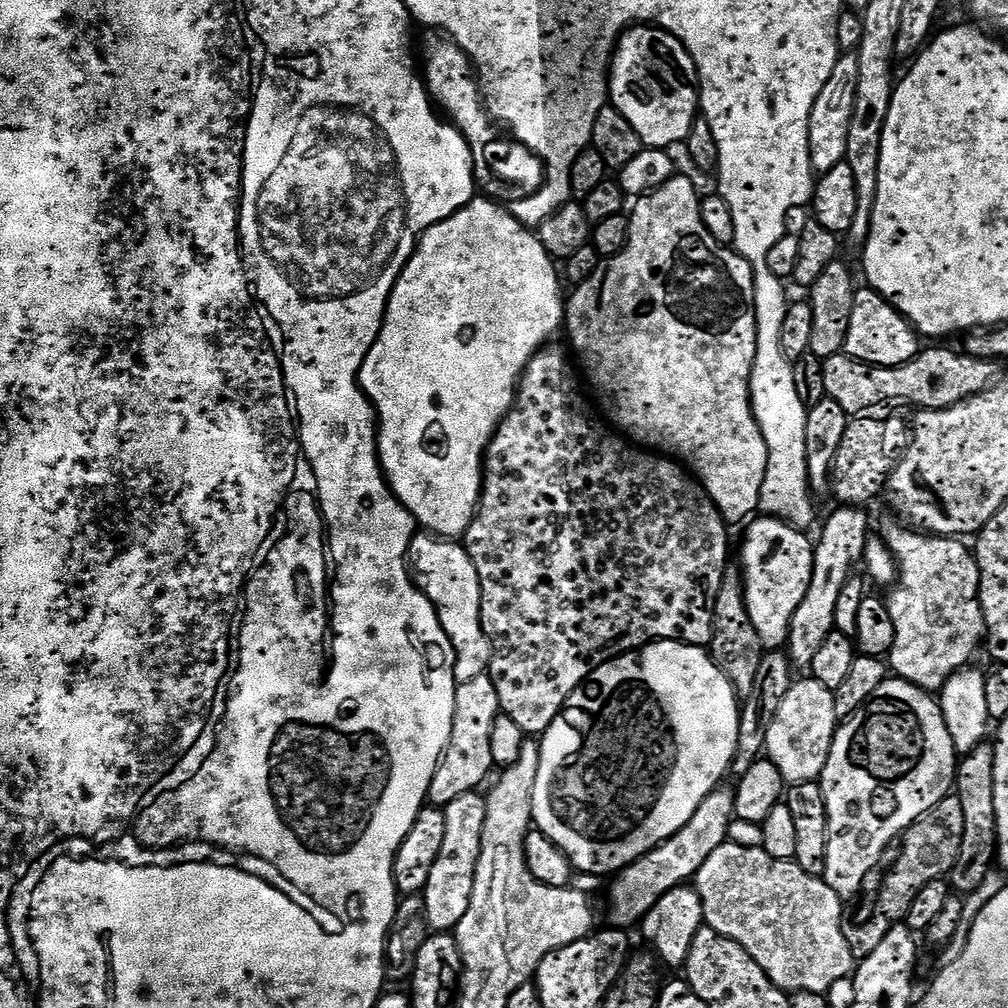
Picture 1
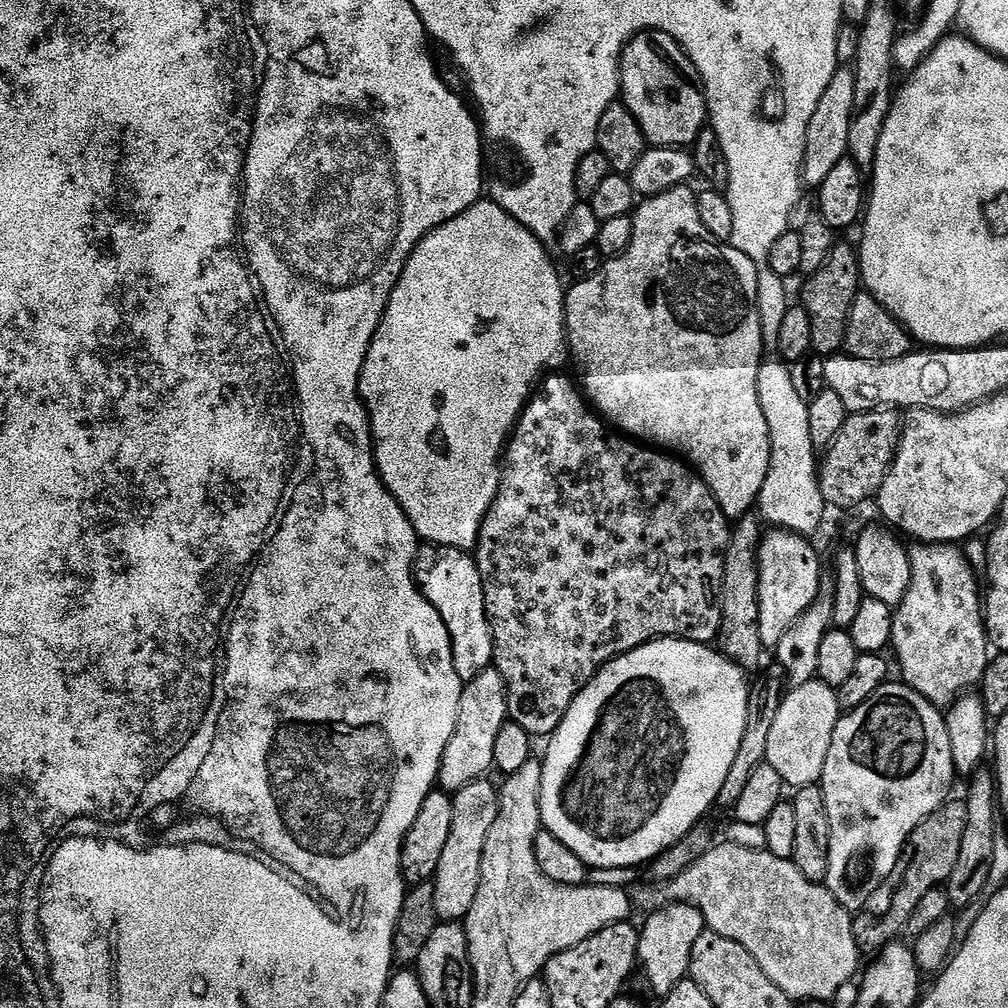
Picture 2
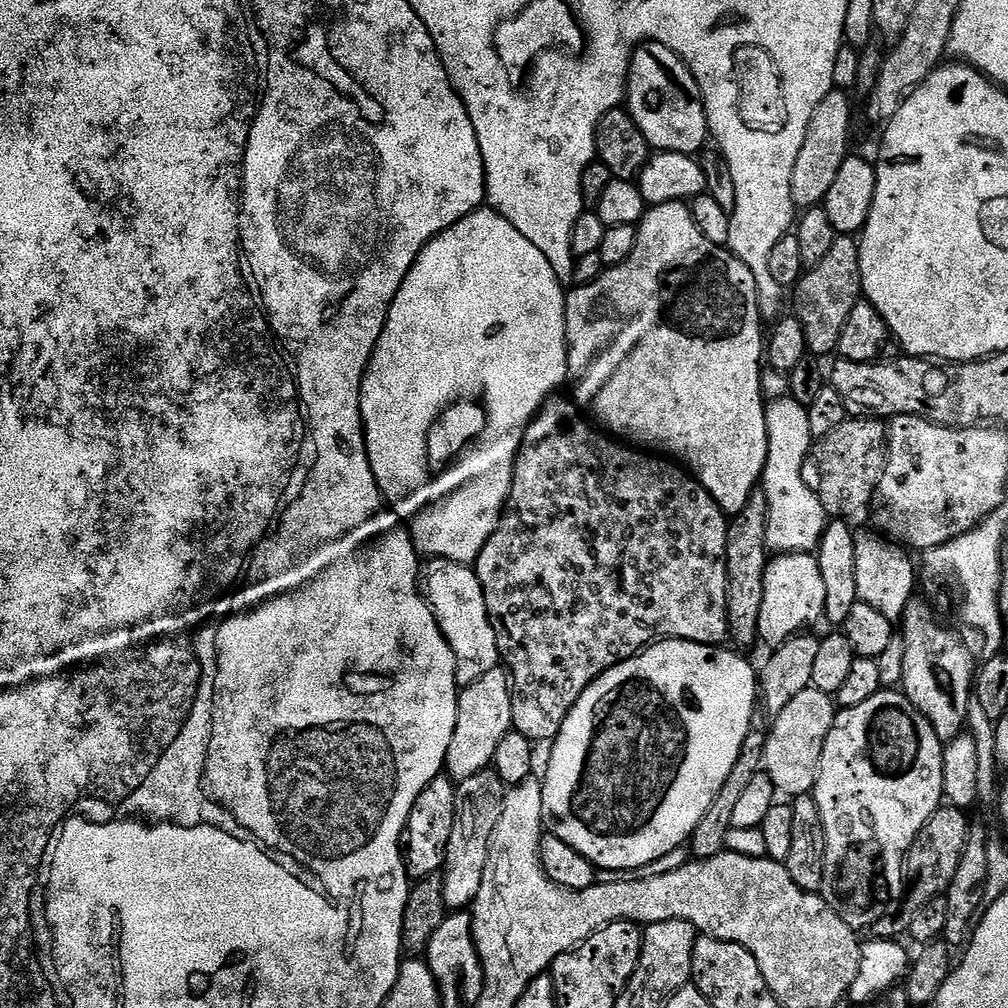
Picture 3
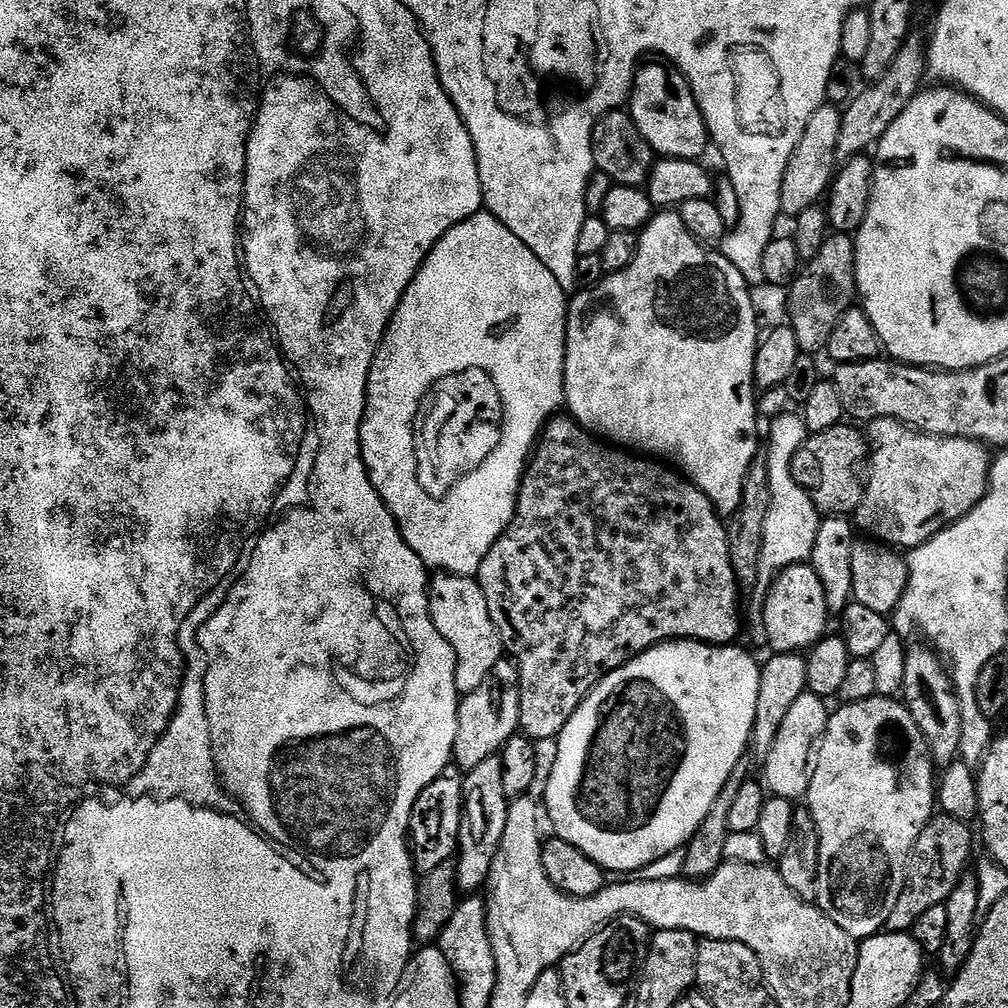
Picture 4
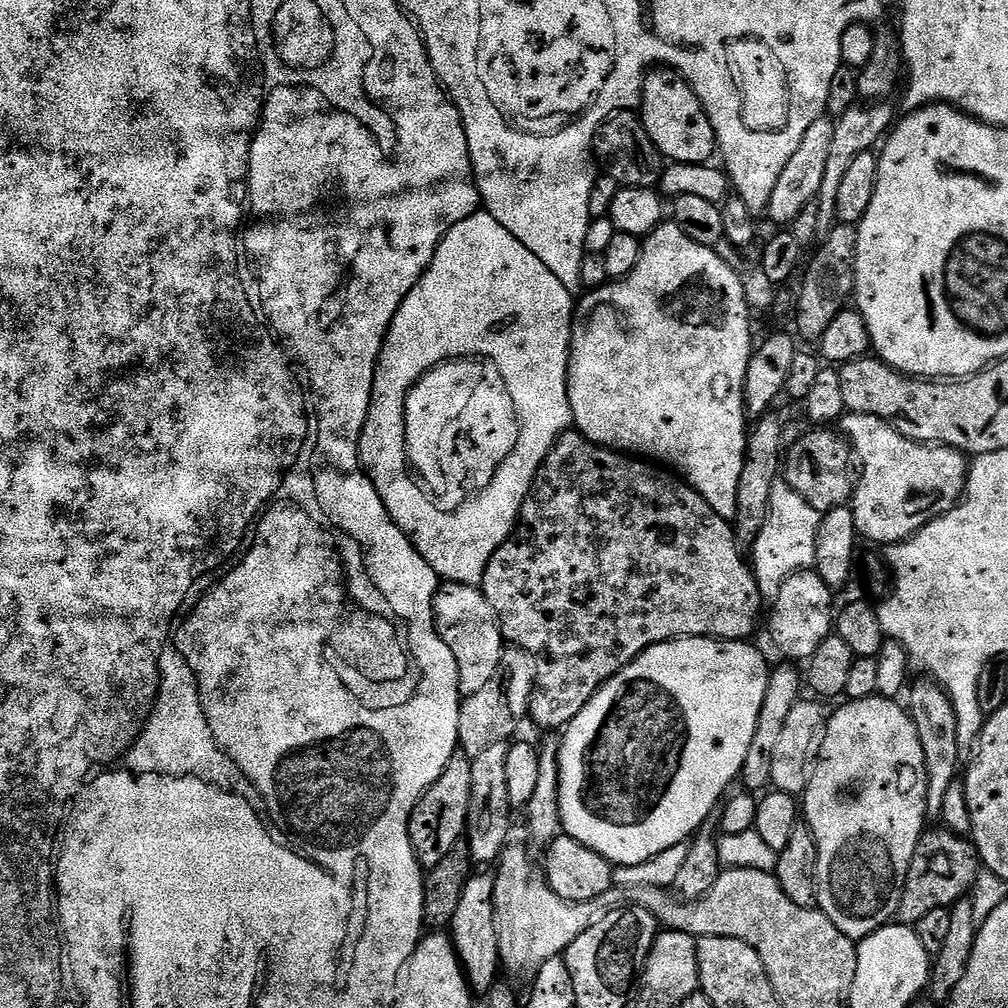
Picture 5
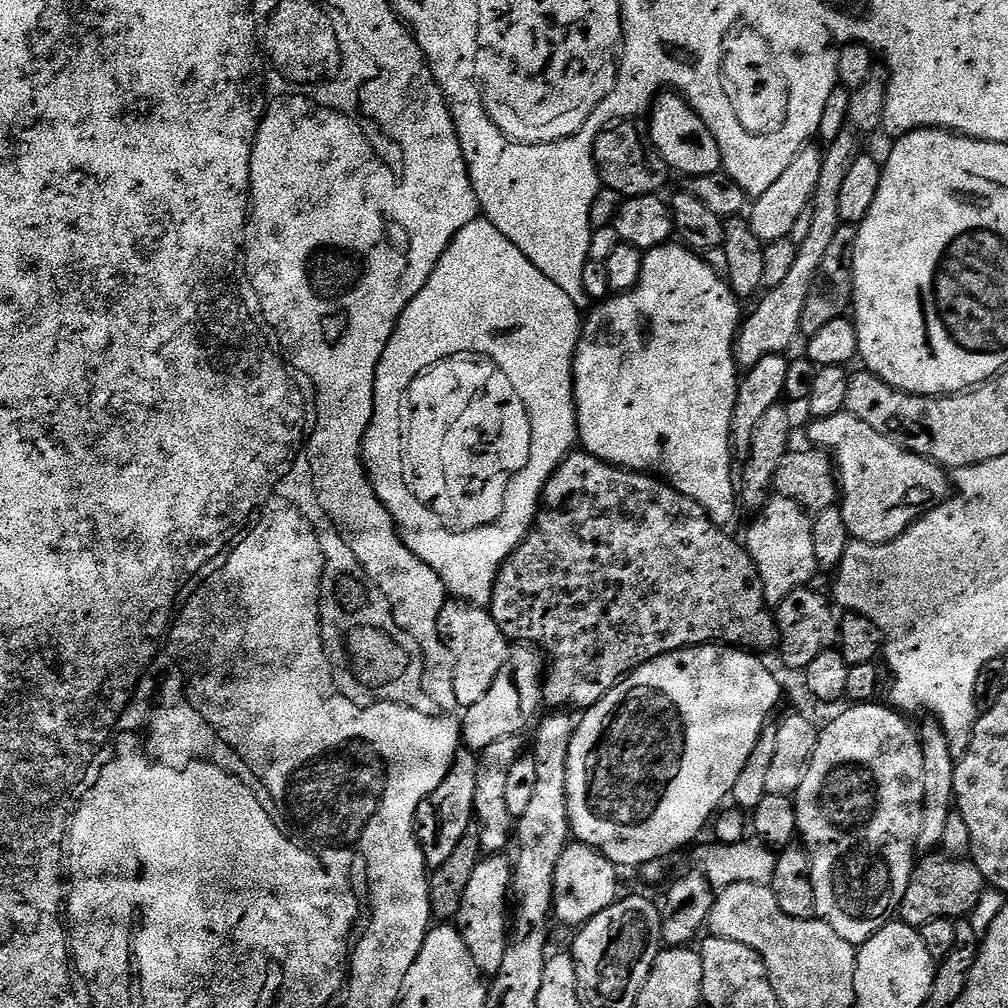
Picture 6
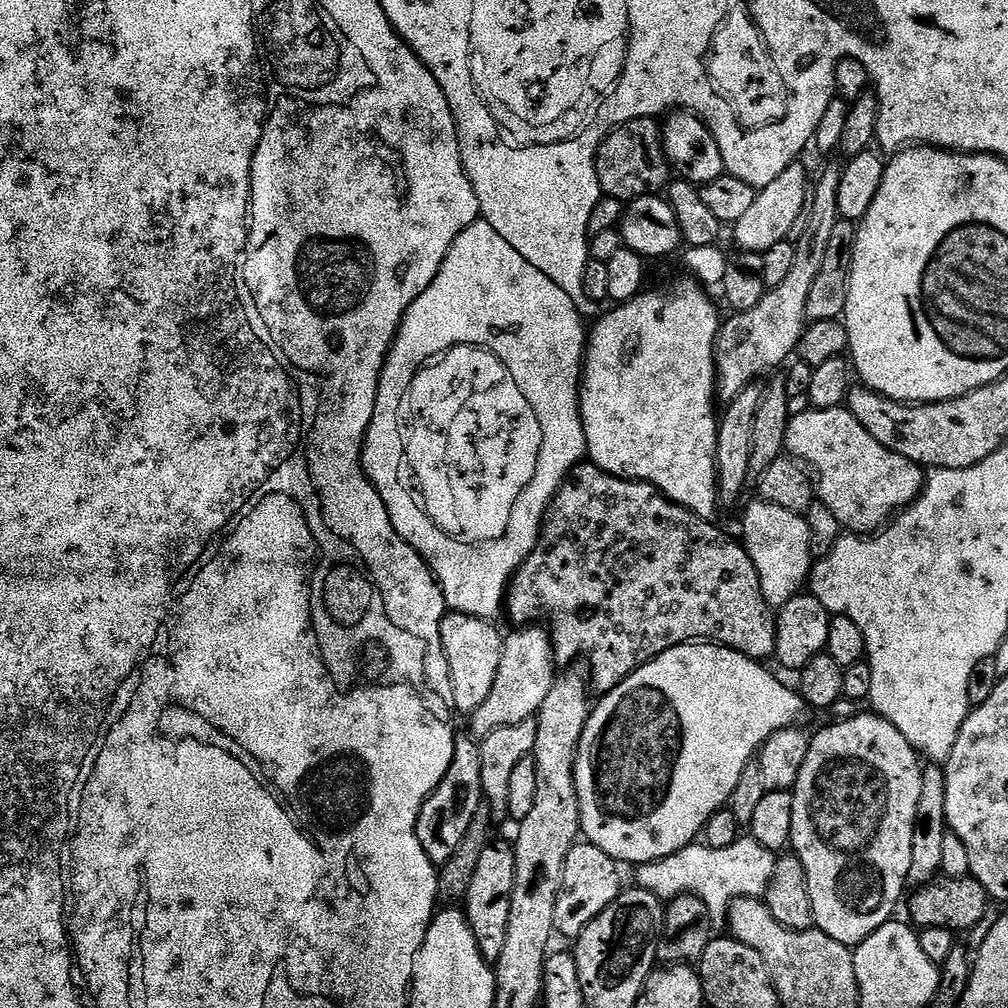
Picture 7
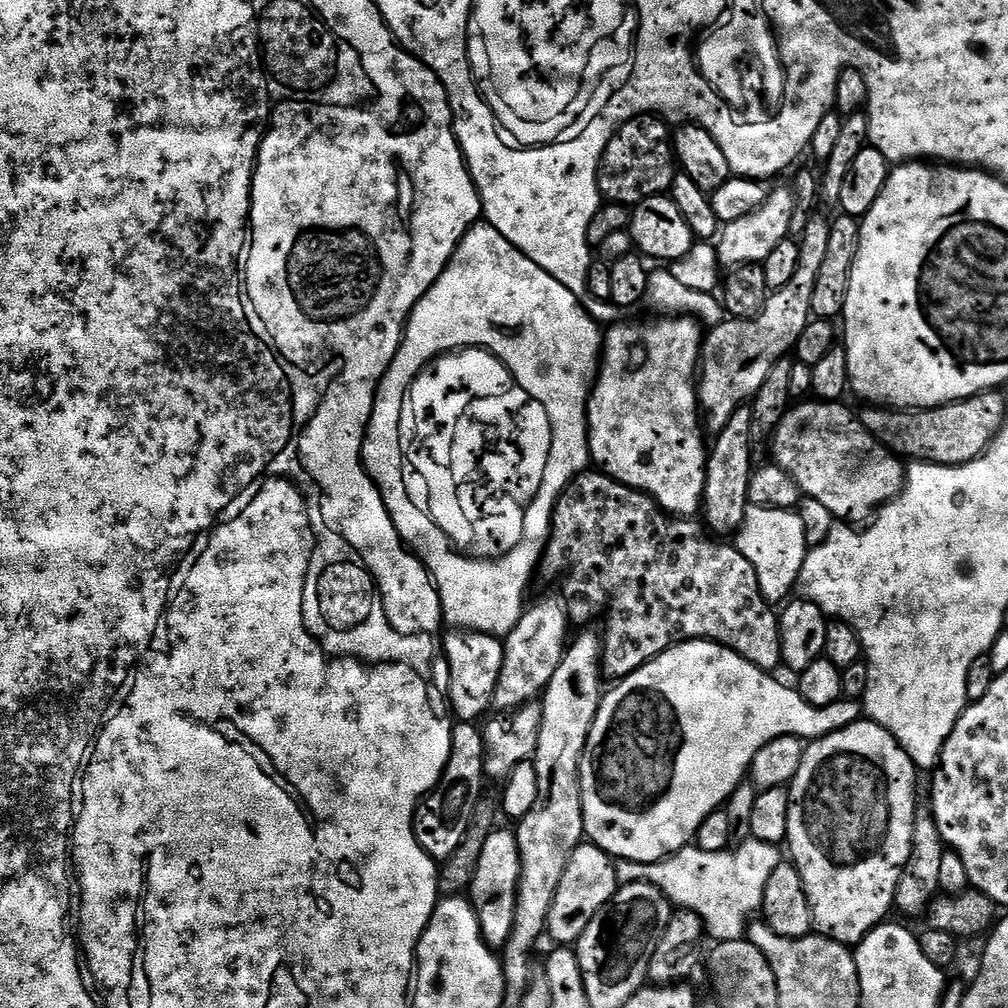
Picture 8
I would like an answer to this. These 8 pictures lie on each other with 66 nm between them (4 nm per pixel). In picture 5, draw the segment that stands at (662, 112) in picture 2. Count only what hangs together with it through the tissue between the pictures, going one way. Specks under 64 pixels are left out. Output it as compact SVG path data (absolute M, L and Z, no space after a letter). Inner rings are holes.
M652 70L644 78L638 109L646 134L665 161L673 164L707 164L717 155L716 135L702 102L679 72Z

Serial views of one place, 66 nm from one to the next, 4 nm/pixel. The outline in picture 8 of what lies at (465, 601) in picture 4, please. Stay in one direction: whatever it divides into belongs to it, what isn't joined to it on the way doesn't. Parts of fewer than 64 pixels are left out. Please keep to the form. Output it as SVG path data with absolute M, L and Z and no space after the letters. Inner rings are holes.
M452 630L449 631L449 636L445 635L442 640L442 656L448 659L448 673L446 673L448 681L448 698L450 701L451 711L454 713L455 719L460 722L476 722L479 721L479 716L484 711L489 711L492 708L492 699L494 698L494 690L498 686L498 678L502 674L502 662L504 661L504 646L497 637L488 636L485 632L470 632L467 630Z

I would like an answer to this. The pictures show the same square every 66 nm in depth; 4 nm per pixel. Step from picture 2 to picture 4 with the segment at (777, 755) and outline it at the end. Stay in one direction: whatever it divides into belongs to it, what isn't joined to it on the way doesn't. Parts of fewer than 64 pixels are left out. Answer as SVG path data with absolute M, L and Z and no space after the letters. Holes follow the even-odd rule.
M806 691L794 706L790 706L790 711L786 713L786 718L778 730L778 738L774 738L774 746L770 754L762 761L764 768L763 783L767 791L774 796L781 796L793 802L798 798L807 797L808 783L812 780L810 769L814 764L814 753L824 737L824 731L828 725L830 708L827 708L825 701L816 696L813 692Z

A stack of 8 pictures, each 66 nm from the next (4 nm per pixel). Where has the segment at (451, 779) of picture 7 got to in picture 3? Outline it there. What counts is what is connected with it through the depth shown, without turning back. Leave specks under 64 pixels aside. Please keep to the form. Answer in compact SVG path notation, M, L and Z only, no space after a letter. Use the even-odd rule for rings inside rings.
M447 775L433 778L418 794L410 810L406 835L402 840L404 868L413 881L427 876L435 876L444 867L446 846L450 846L450 830L454 830L454 810L456 809L456 784Z

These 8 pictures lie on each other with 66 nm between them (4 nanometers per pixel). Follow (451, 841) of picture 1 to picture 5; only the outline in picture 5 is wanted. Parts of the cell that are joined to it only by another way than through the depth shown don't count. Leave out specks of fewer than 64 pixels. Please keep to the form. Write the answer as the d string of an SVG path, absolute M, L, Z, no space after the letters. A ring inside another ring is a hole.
M507 743L495 744L482 750L482 754L471 757L470 770L470 806L468 807L468 827L466 843L472 855L473 865L495 865L500 859L502 850L510 843L508 831L512 828L514 809L510 794L506 794L506 754Z

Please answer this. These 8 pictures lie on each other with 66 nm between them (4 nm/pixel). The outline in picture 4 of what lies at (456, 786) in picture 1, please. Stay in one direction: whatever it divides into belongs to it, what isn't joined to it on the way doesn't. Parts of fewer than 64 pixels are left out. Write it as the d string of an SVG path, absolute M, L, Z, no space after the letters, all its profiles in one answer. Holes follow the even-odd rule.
M501 658L492 673L478 686L478 690L467 693L461 699L458 710L458 734L454 738L452 760L461 773L468 773L486 762L486 758L497 755L511 736L517 735L520 726L520 675L516 662Z

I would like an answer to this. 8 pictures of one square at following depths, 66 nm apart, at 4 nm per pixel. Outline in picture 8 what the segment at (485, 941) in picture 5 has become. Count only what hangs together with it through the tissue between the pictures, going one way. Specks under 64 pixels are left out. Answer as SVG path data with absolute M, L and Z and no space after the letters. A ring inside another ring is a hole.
M497 827L486 838L486 846L482 846L482 855L478 857L478 871L474 874L474 882L470 889L470 899L472 909L476 912L478 926L482 938L493 950L502 950L510 938L510 930L514 930L514 914L516 913L516 903L518 902L518 886L520 885L520 875L522 874L522 858L518 850L518 838L515 831Z

